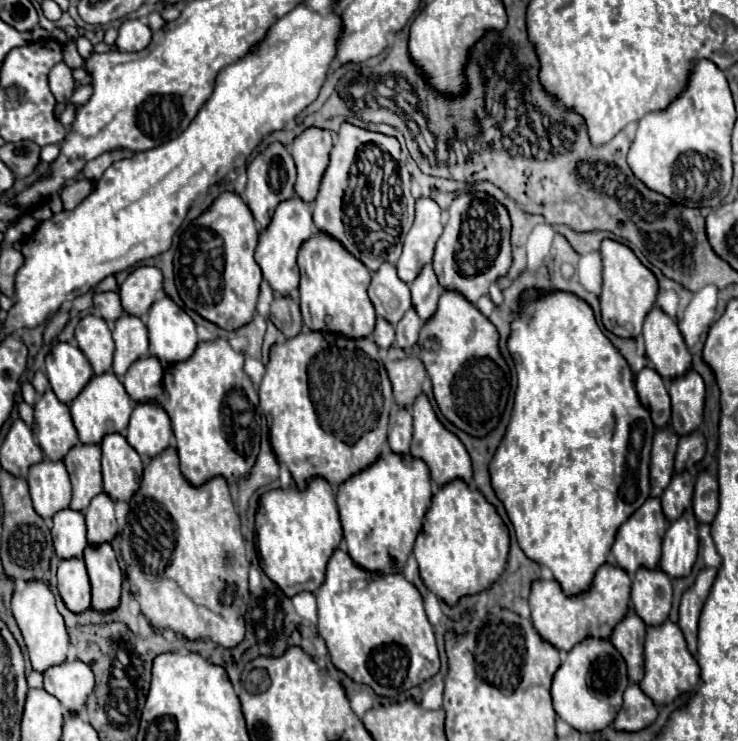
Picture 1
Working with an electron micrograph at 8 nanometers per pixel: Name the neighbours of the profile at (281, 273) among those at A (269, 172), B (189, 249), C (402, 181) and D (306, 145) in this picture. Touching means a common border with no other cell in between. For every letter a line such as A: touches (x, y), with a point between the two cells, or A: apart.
A: touches (275, 211)
B: touches (255, 259)
C: touches (312, 218)
D: touches (302, 200)

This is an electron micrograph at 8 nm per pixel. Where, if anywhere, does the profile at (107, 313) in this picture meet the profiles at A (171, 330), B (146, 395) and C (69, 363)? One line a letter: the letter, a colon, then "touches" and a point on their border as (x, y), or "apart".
A: apart
B: apart
C: apart

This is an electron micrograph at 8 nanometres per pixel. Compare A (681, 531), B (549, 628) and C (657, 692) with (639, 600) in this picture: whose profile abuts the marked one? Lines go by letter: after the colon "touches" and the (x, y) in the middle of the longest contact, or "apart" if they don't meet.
A: touches (665, 572)
B: touches (630, 591)
C: touches (658, 624)

